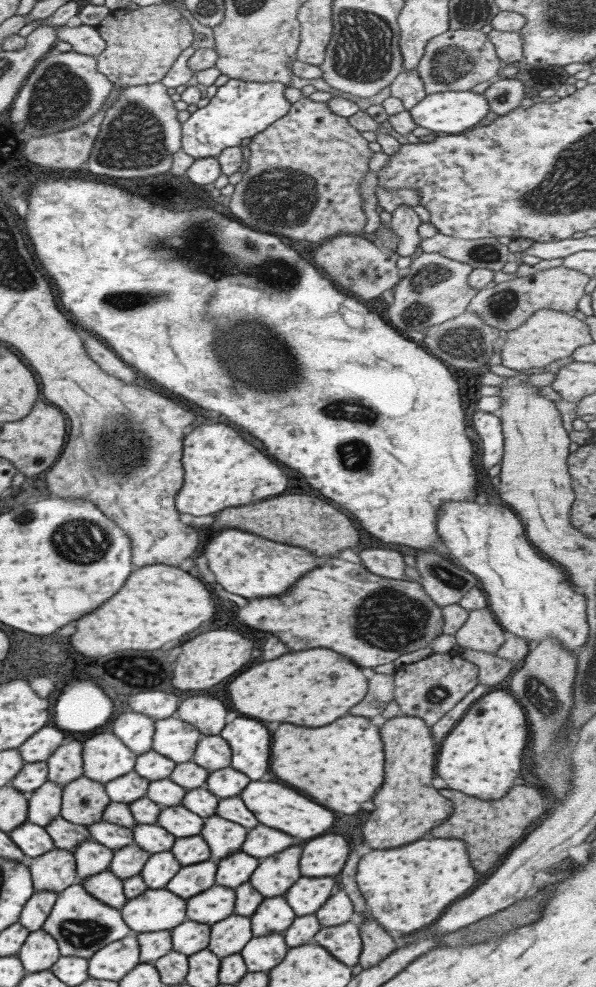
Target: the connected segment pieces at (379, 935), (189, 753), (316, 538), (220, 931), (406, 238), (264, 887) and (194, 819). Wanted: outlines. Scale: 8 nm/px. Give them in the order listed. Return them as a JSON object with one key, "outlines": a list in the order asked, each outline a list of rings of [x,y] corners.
{"outlines":[[[[366,920],[362,924],[360,936],[363,942],[358,964],[360,970],[376,967],[376,964],[382,962],[397,949],[392,933],[386,932],[374,920]]],[[[173,715],[155,721],[152,749],[176,764],[192,761],[202,736],[204,735],[195,726]]],[[[290,494],[290,496],[278,496],[270,498],[260,504],[231,507],[218,513],[216,520],[211,525],[212,529],[237,528],[250,531],[252,534],[270,538],[270,541],[289,546],[300,546],[316,556],[332,556],[346,548],[352,548],[358,544],[360,536],[348,516],[332,508],[330,504],[314,498],[314,496],[302,496],[302,494]]],[[[234,913],[211,925],[207,948],[222,959],[231,954],[238,954],[252,937],[251,917]]],[[[400,205],[393,213],[390,227],[394,234],[398,235],[397,253],[401,257],[414,255],[416,248],[421,244],[423,238],[418,234],[421,225],[418,214],[409,205]]],[[[294,846],[262,859],[249,878],[249,883],[263,898],[284,895],[301,877],[299,860],[302,849],[302,846]]],[[[176,805],[162,808],[156,823],[175,838],[188,838],[201,834],[204,821],[205,819],[198,814],[194,814],[182,805]]]]}

